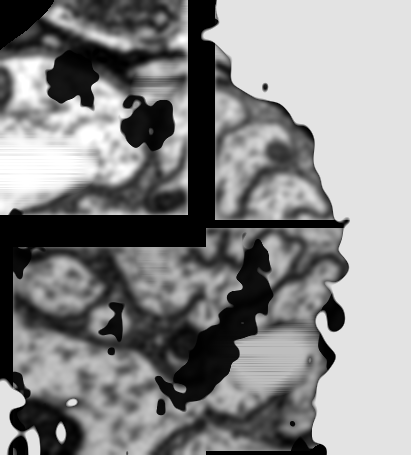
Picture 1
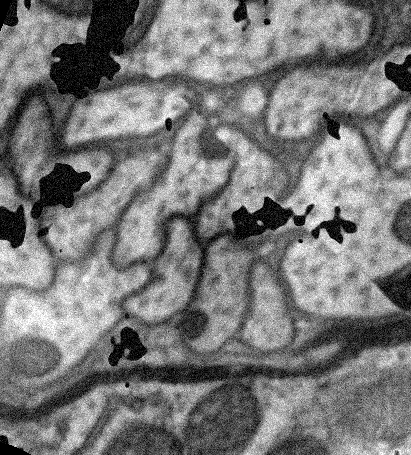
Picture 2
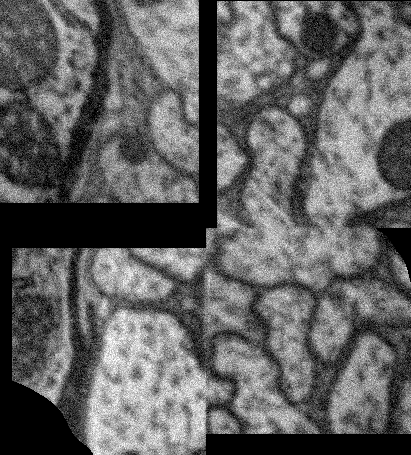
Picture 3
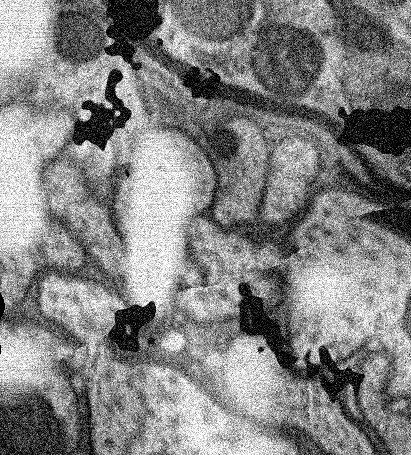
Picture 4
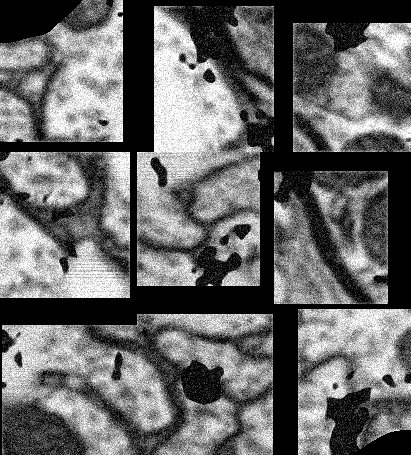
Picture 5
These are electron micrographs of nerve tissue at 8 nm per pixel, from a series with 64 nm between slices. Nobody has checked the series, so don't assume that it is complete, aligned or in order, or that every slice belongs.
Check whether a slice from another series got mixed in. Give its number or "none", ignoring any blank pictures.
none

